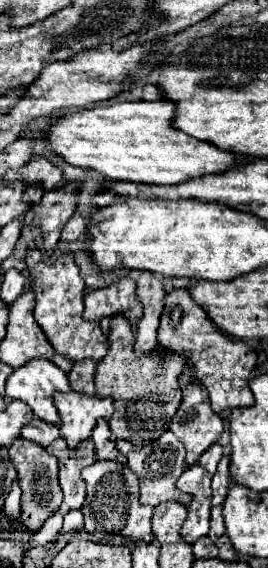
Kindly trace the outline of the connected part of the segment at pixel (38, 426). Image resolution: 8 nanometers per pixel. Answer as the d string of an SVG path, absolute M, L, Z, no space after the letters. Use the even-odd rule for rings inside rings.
M33 419L27 427L23 427L21 431L21 437L23 439L29 439L29 441L35 441L39 443L41 447L47 447L51 441L55 441L57 437L61 435L61 429L57 425L51 425L51 423L45 423L41 419Z

